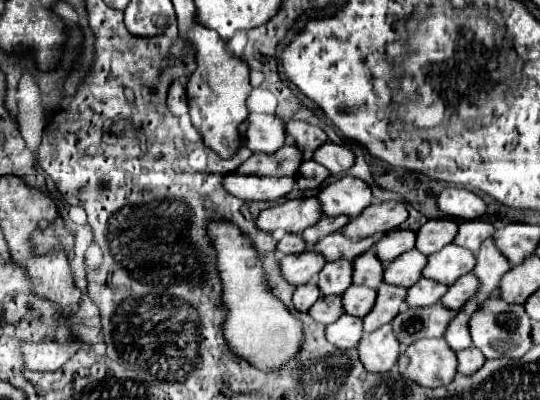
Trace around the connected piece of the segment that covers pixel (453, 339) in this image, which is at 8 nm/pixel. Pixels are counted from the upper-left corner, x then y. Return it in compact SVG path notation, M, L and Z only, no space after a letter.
M467 300L467 304L463 304L463 308L455 314L455 320L451 320L451 328L447 328L447 336L443 338L455 352L471 346L471 334L467 328L467 320L477 308L479 308L477 300Z

